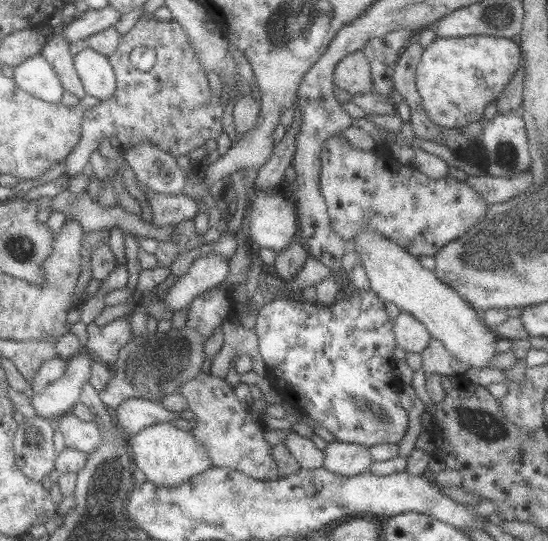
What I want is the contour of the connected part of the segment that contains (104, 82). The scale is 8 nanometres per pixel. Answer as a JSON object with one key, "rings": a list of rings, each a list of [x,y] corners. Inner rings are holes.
{"rings":[[[85,48],[73,57],[73,66],[85,95],[103,101],[114,93],[115,75],[107,57]]]}

